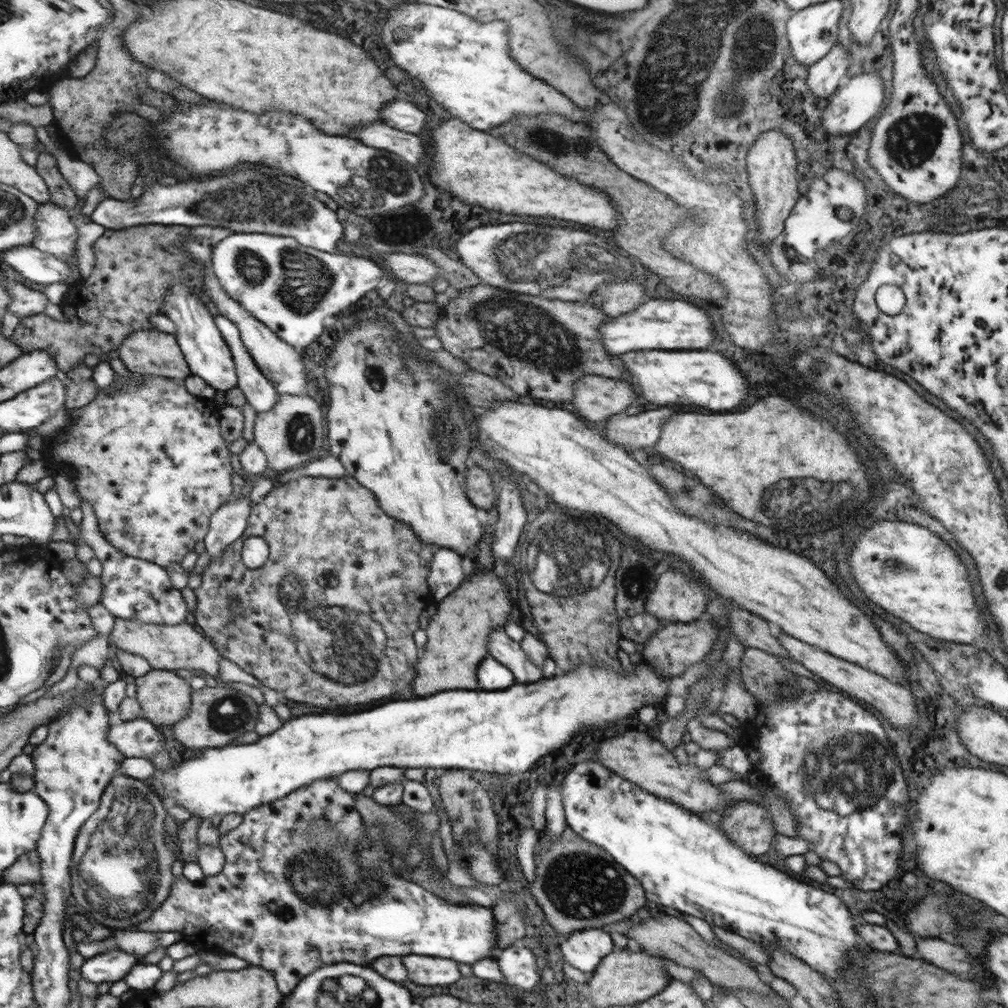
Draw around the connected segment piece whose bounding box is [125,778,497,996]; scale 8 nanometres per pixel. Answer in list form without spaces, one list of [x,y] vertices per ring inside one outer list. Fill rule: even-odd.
[[[330,778],[330,780],[318,780],[314,782],[311,786],[304,786],[301,790],[296,790],[296,792],[290,794],[289,797],[282,798],[272,804],[266,804],[265,806],[260,806],[260,808],[254,808],[252,812],[248,812],[245,815],[245,821],[232,832],[224,834],[221,837],[221,848],[226,853],[227,863],[226,868],[222,874],[218,876],[206,876],[204,881],[210,886],[204,886],[204,884],[194,884],[190,886],[190,880],[186,876],[178,876],[177,882],[173,886],[173,894],[160,906],[160,909],[154,913],[154,916],[146,922],[141,924],[134,924],[130,928],[125,930],[136,930],[136,931],[162,931],[162,932],[179,932],[184,936],[184,940],[187,943],[198,946],[201,950],[209,950],[215,952],[216,954],[229,954],[235,955],[236,957],[243,958],[248,961],[250,966],[263,967],[265,970],[272,972],[276,978],[279,987],[286,996],[289,996],[301,985],[304,978],[310,977],[310,974],[316,972],[316,970],[322,969],[328,966],[328,964],[336,964],[336,962],[358,962],[360,966],[368,966],[372,964],[378,956],[406,956],[406,954],[420,954],[420,956],[438,956],[438,958],[450,958],[450,960],[456,960],[456,962],[466,963],[467,965],[472,965],[478,960],[483,960],[484,958],[491,957],[491,950],[495,946],[495,939],[497,935],[494,932],[494,912],[491,908],[486,908],[481,905],[470,905],[470,906],[458,906],[444,901],[443,899],[438,899],[434,894],[430,893],[428,890],[424,889],[422,886],[412,882],[408,877],[390,875],[384,873],[378,877],[378,882],[382,887],[382,894],[380,896],[374,896],[372,900],[368,900],[362,903],[362,906],[354,904],[352,902],[352,894],[356,892],[358,888],[358,882],[364,878],[364,874],[360,874],[364,868],[360,868],[358,864],[358,849],[354,846],[362,834],[364,834],[364,824],[362,816],[355,809],[354,798],[349,792],[346,792],[342,786],[340,786],[339,779]],[[322,818],[328,818],[330,822],[334,822],[334,830],[336,834],[340,837],[334,838],[332,843],[322,843],[320,839],[314,837],[312,833],[312,822],[318,822]]]

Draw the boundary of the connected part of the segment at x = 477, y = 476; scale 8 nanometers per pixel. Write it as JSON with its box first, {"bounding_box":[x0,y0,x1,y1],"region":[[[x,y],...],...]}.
{"bounding_box":[465,467,496,510],"region":[[[478,467],[470,468],[465,473],[465,494],[472,500],[474,507],[482,510],[495,508],[496,494],[490,477],[487,472]]]}

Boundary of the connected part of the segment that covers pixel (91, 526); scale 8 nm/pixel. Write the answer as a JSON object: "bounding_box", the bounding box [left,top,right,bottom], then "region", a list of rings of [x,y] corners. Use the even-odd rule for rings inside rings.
{"bounding_box":[81,500,194,624],"region":[[[82,500],[81,508],[85,511],[85,522],[81,527],[82,541],[96,550],[97,558],[103,563],[103,604],[117,617],[136,618],[148,624],[180,624],[193,620],[194,613],[188,608],[182,590],[174,585],[170,571],[155,562],[125,554],[101,532],[101,525],[92,504],[88,500]]]}

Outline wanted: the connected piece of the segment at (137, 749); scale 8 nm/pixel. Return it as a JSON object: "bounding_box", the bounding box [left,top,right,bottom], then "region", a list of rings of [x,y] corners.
{"bounding_box":[108,716,162,761],"region":[[[142,716],[133,721],[123,721],[110,727],[108,739],[127,757],[146,758],[151,761],[162,751],[162,736],[157,726]]]}

